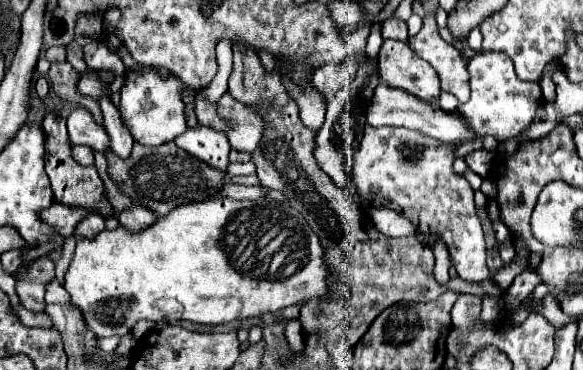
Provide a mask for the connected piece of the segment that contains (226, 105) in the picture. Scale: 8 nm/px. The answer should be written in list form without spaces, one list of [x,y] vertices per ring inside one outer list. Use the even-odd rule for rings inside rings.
[[[224,93],[220,97],[220,107],[220,115],[232,119],[232,131],[226,133],[232,149],[252,153],[263,136],[261,117],[240,101],[236,101],[230,93]]]

